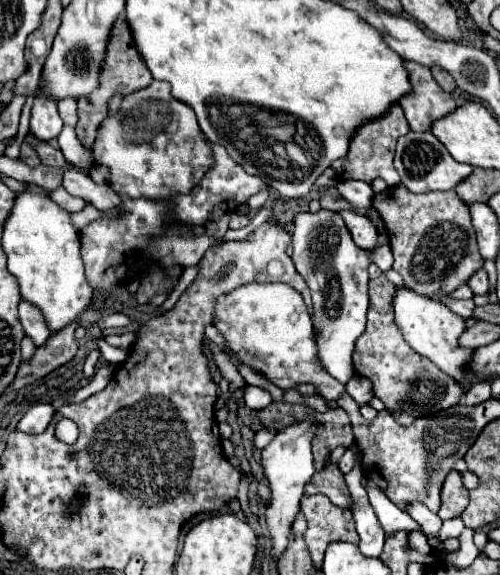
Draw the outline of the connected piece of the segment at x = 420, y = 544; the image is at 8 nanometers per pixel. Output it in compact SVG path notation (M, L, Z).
M410 530L410 532L408 532L408 540L410 540L410 544L412 544L416 550L420 550L422 554L426 554L426 552L432 550L430 544L428 544L428 540L426 540L426 536L424 536L420 530Z

